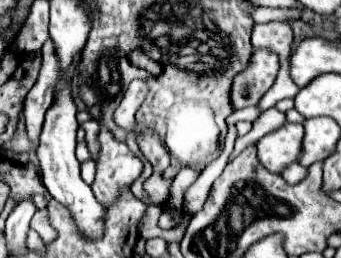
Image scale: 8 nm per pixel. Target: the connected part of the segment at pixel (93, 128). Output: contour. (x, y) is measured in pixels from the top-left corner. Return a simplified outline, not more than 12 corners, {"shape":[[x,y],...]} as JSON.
{"shape":[[96,120],[82,124],[86,146],[92,160],[98,158],[100,124]]}

